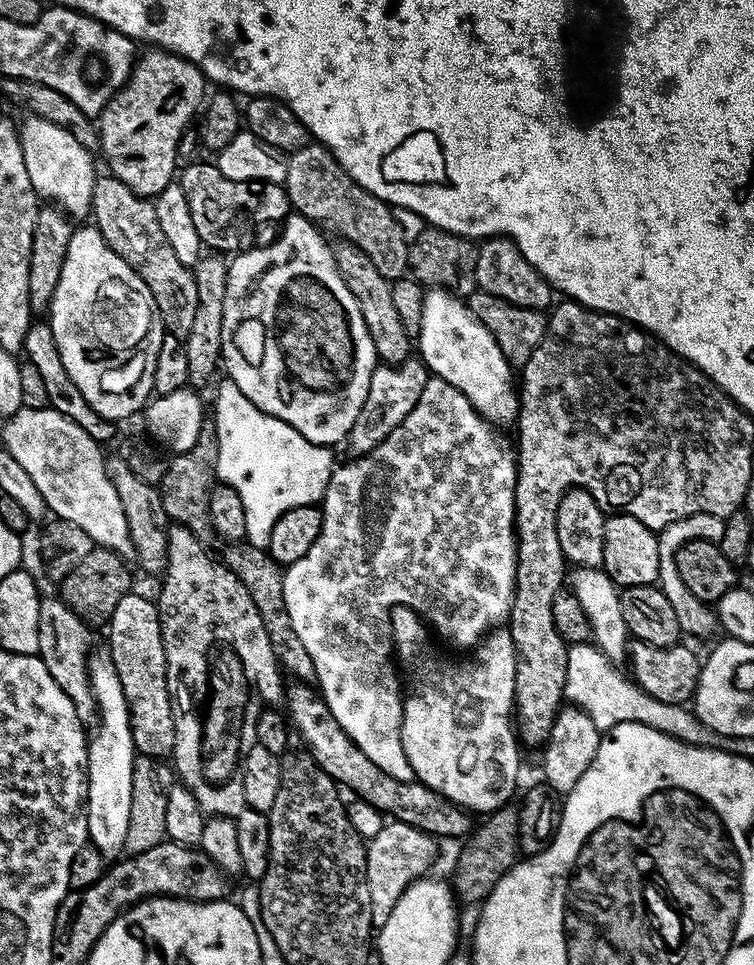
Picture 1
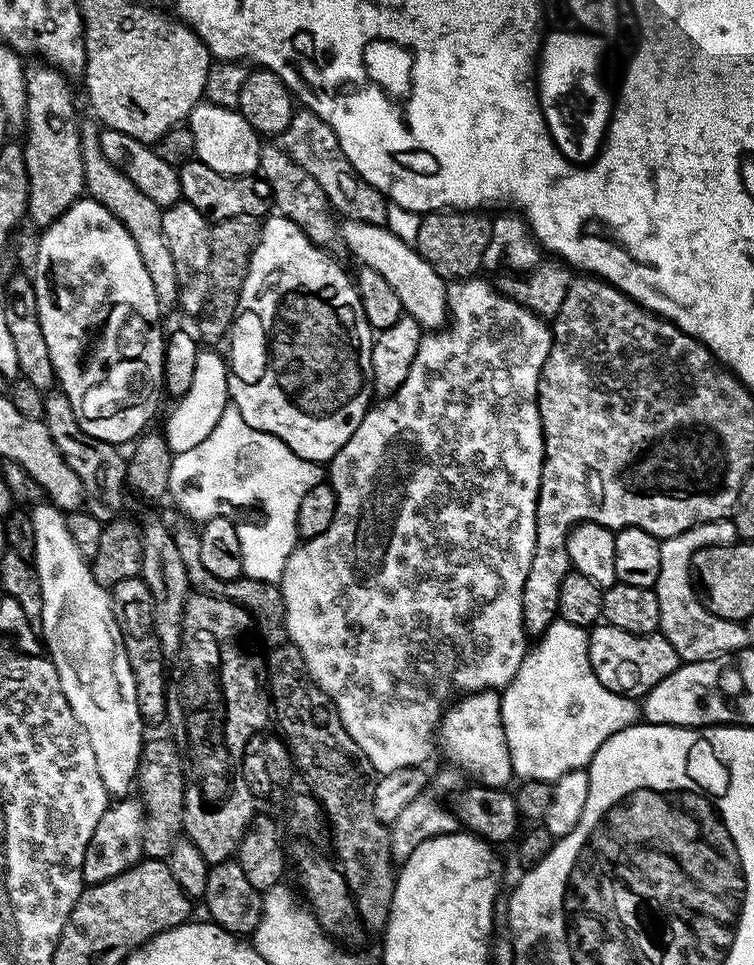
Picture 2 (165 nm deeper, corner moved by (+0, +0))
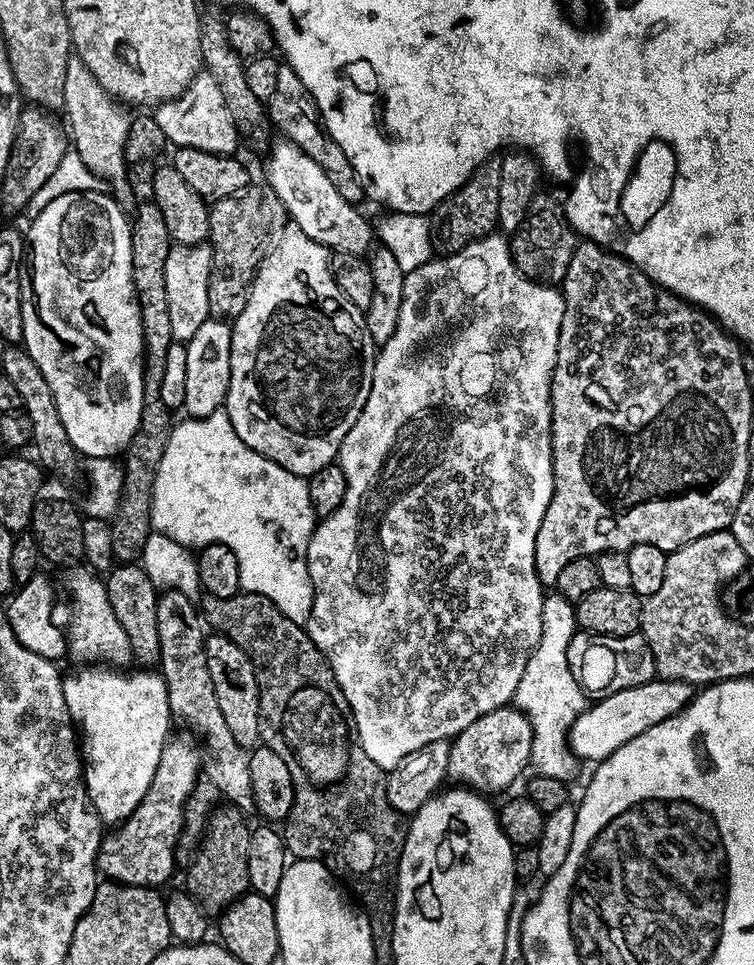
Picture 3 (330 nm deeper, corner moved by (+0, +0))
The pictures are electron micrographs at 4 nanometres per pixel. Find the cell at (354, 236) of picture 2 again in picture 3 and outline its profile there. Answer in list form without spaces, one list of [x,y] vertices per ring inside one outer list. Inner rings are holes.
[[[279,143],[273,146],[268,156],[266,182],[274,194],[282,198],[282,206],[286,206],[291,223],[300,228],[306,238],[314,238],[314,242],[332,252],[367,253],[374,244],[374,228],[370,220],[368,224],[367,218],[359,212],[361,209],[338,194],[334,182],[322,174],[322,166],[318,166],[314,158],[307,156],[297,144]]]

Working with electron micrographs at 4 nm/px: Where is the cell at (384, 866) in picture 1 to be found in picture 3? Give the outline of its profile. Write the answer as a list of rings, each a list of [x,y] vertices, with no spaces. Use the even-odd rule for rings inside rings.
[[[505,706],[474,718],[466,730],[451,741],[448,776],[463,782],[467,787],[481,793],[500,792],[508,788],[529,767],[532,759],[532,728],[524,711],[515,706]]]

